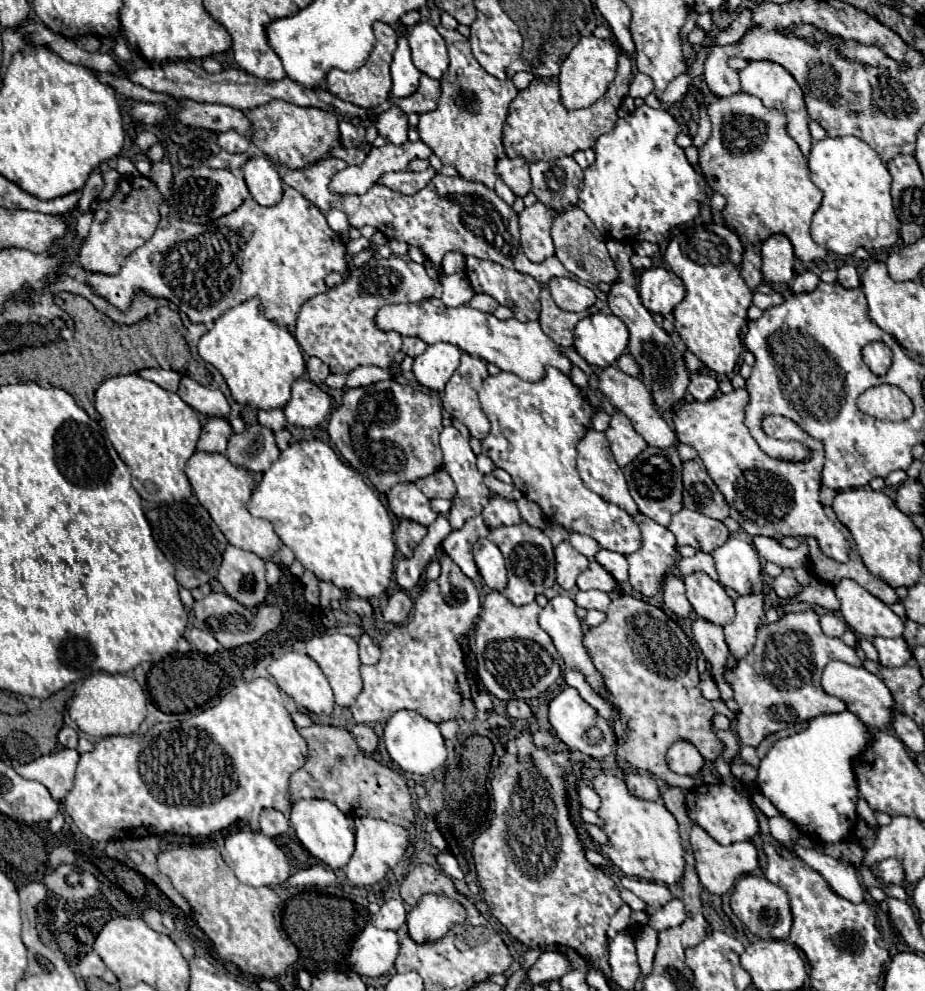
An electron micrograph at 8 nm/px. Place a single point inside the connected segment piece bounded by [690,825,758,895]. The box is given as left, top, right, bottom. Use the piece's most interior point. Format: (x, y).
(718, 866)

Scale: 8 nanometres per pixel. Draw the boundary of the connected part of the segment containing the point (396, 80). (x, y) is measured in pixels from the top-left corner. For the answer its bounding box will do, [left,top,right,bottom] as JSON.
[392,37,420,97]

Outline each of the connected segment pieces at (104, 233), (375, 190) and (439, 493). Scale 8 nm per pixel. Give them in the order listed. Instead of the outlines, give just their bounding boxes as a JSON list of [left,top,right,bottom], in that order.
[[78,177,162,273],[284,157,578,285],[414,469,456,499]]

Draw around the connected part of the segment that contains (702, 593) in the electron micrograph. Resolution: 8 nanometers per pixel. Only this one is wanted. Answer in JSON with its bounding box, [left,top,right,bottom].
[684,571,734,625]

